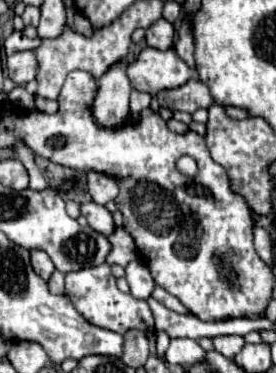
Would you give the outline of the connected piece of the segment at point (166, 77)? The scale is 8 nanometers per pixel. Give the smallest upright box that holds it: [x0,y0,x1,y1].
[127,47,195,95]

